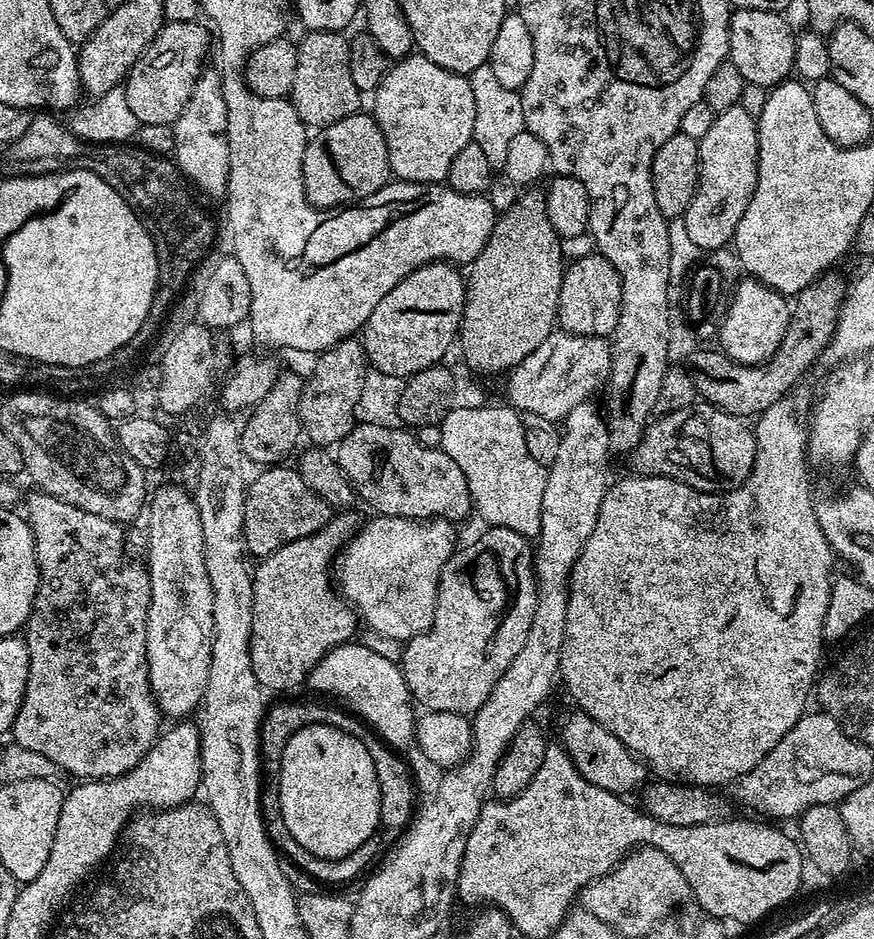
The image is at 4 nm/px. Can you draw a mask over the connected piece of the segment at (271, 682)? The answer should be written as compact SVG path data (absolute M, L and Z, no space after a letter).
M340 510L333 515L322 530L306 538L282 545L259 561L252 578L252 637L250 638L250 662L261 688L288 694L291 688L303 685L321 658L339 644L349 643L356 632L358 617L355 608L334 587L334 561L338 553L356 534L362 517L356 510Z

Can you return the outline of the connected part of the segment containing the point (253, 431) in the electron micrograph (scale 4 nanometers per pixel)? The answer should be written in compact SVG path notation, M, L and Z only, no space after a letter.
M294 372L279 373L274 386L256 407L249 413L248 422L241 427L242 448L245 459L256 466L279 465L296 446L303 435L300 416L303 377Z

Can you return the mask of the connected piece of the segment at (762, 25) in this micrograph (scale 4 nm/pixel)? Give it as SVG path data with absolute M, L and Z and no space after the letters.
M737 8L728 17L728 60L742 74L745 84L757 84L769 90L778 84L783 84L794 72L794 46L796 36L790 25L784 21L785 17L778 12L766 10L750 10Z

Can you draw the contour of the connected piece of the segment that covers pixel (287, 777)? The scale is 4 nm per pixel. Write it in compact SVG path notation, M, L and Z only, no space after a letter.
M307 724L286 742L280 759L280 813L286 830L318 858L342 859L377 835L380 825L380 790L374 758L358 738L329 724Z

